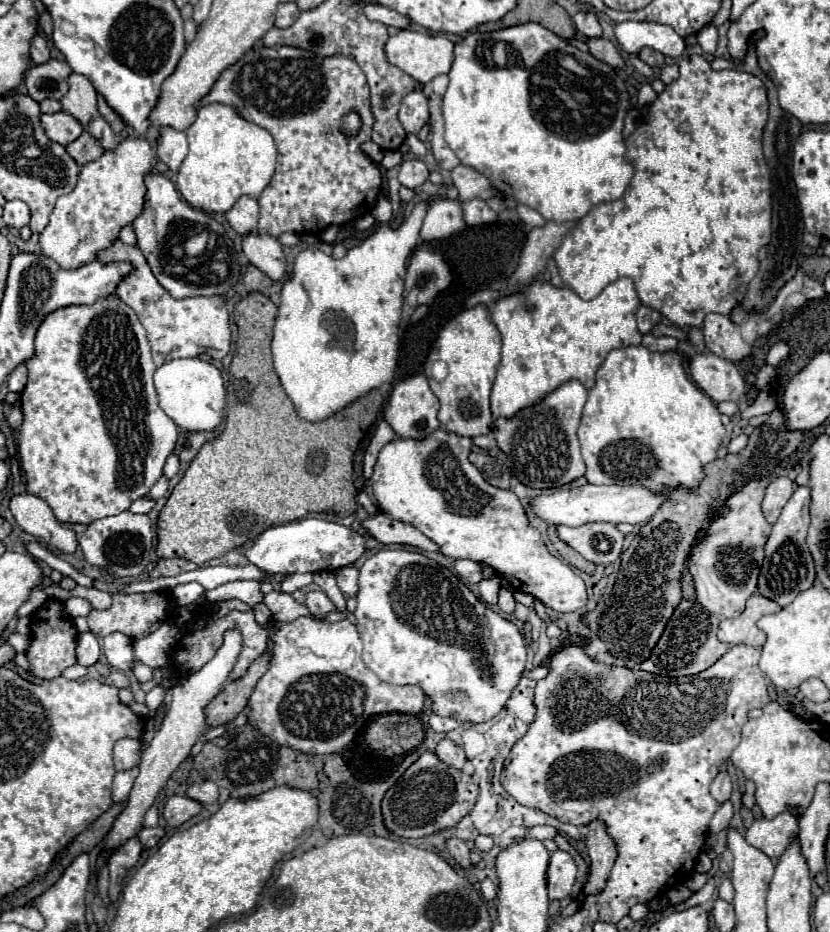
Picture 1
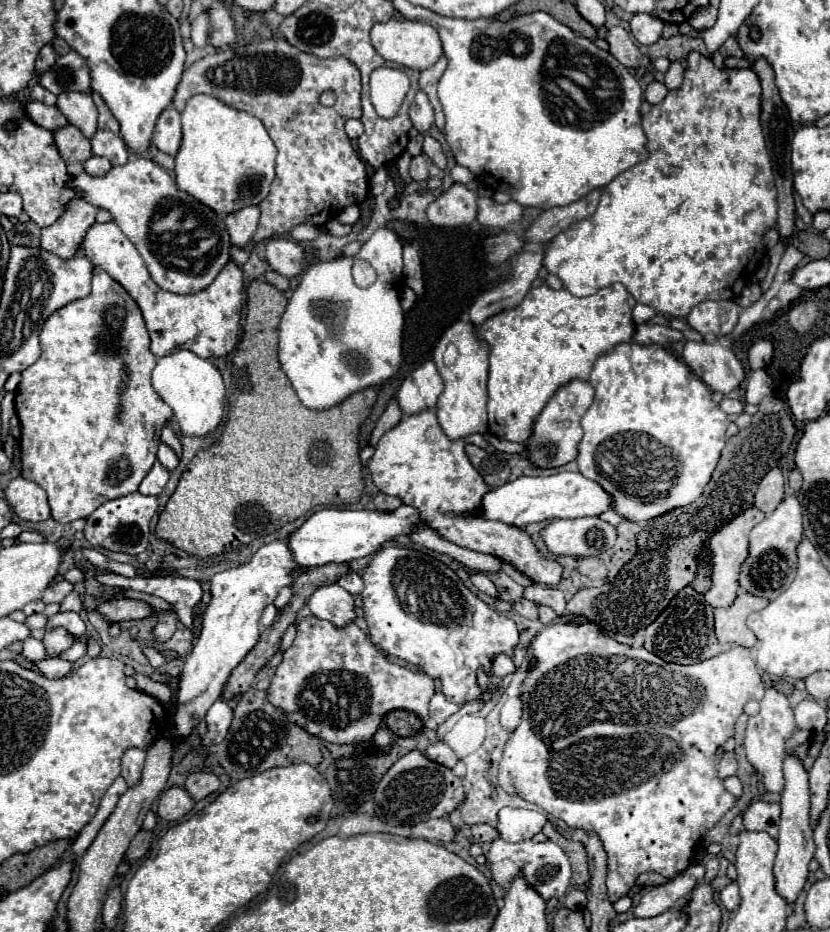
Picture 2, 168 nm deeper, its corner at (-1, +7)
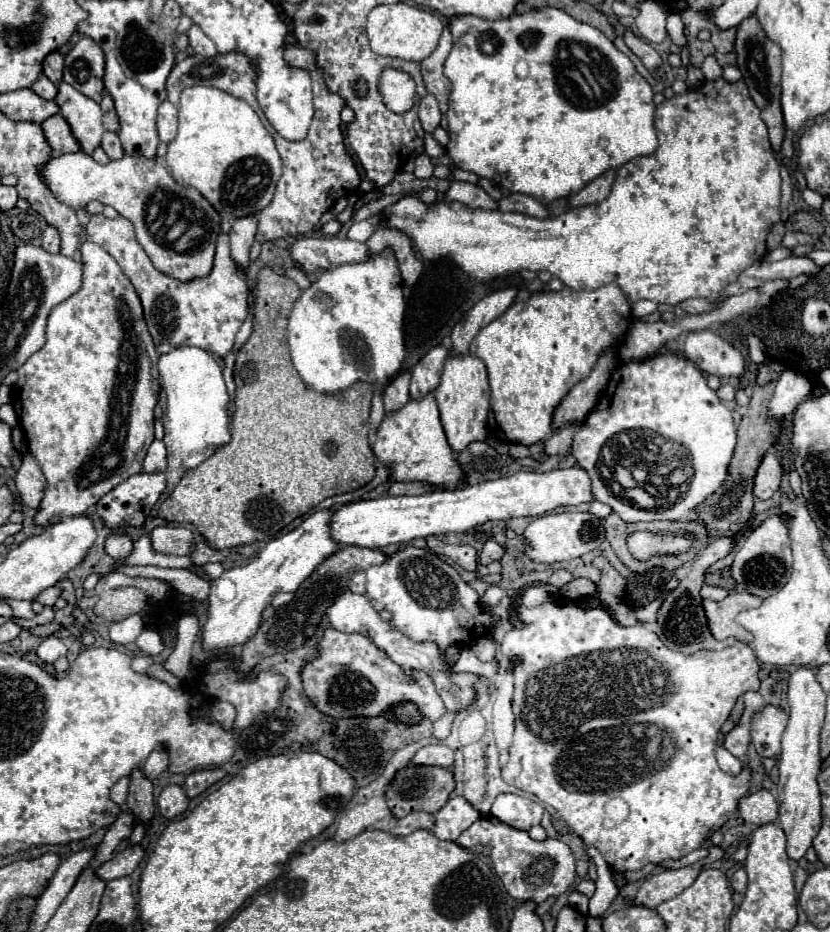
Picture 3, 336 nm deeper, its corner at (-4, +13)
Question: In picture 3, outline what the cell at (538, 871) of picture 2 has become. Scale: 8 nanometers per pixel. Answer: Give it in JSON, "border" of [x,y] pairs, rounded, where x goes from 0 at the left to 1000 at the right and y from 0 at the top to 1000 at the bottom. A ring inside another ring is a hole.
{"border":[[[578,877],[571,881],[549,902],[552,907],[569,911],[571,907],[581,905],[583,909],[590,911],[590,922],[595,926],[598,939],[607,947],[607,954],[612,956],[614,962],[619,962],[624,969],[643,967],[653,969],[660,962],[672,962],[682,958],[694,941],[692,935],[692,920],[689,913],[682,905],[672,900],[658,900],[658,902],[643,902],[636,898],[634,892],[619,889],[610,883],[595,885],[590,879]]]}

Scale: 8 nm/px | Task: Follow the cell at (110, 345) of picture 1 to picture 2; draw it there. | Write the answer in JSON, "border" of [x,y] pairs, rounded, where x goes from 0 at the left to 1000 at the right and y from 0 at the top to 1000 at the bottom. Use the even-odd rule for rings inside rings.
{"border":[[[114,289],[114,297],[112,297],[112,312],[107,319],[93,321],[73,332],[69,332],[52,349],[49,353],[49,383],[28,398],[28,407],[20,415],[20,426],[18,426],[18,439],[25,452],[25,495],[28,495],[28,505],[25,512],[33,512],[35,516],[42,516],[45,520],[49,520],[57,527],[59,533],[59,542],[61,542],[61,555],[71,561],[86,561],[90,557],[105,557],[119,542],[136,538],[139,533],[148,533],[153,529],[165,527],[167,518],[172,516],[172,512],[182,505],[184,497],[189,495],[189,482],[194,477],[194,462],[196,458],[206,452],[208,443],[206,437],[187,422],[187,417],[182,415],[182,398],[189,389],[187,381],[182,379],[182,364],[170,338],[170,332],[165,329],[165,325],[153,317],[153,312],[136,302],[127,291]]]}

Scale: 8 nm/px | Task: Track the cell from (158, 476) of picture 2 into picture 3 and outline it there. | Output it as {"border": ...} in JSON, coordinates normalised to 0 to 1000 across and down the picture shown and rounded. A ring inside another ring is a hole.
{"border":[[[186,471],[173,490],[173,505],[198,505],[200,503],[200,480],[195,473]]]}

